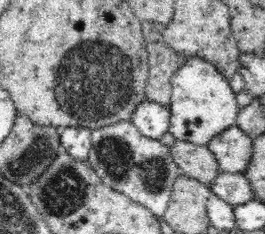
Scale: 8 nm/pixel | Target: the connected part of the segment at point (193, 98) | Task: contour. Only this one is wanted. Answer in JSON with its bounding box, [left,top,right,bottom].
[169,56,240,145]

